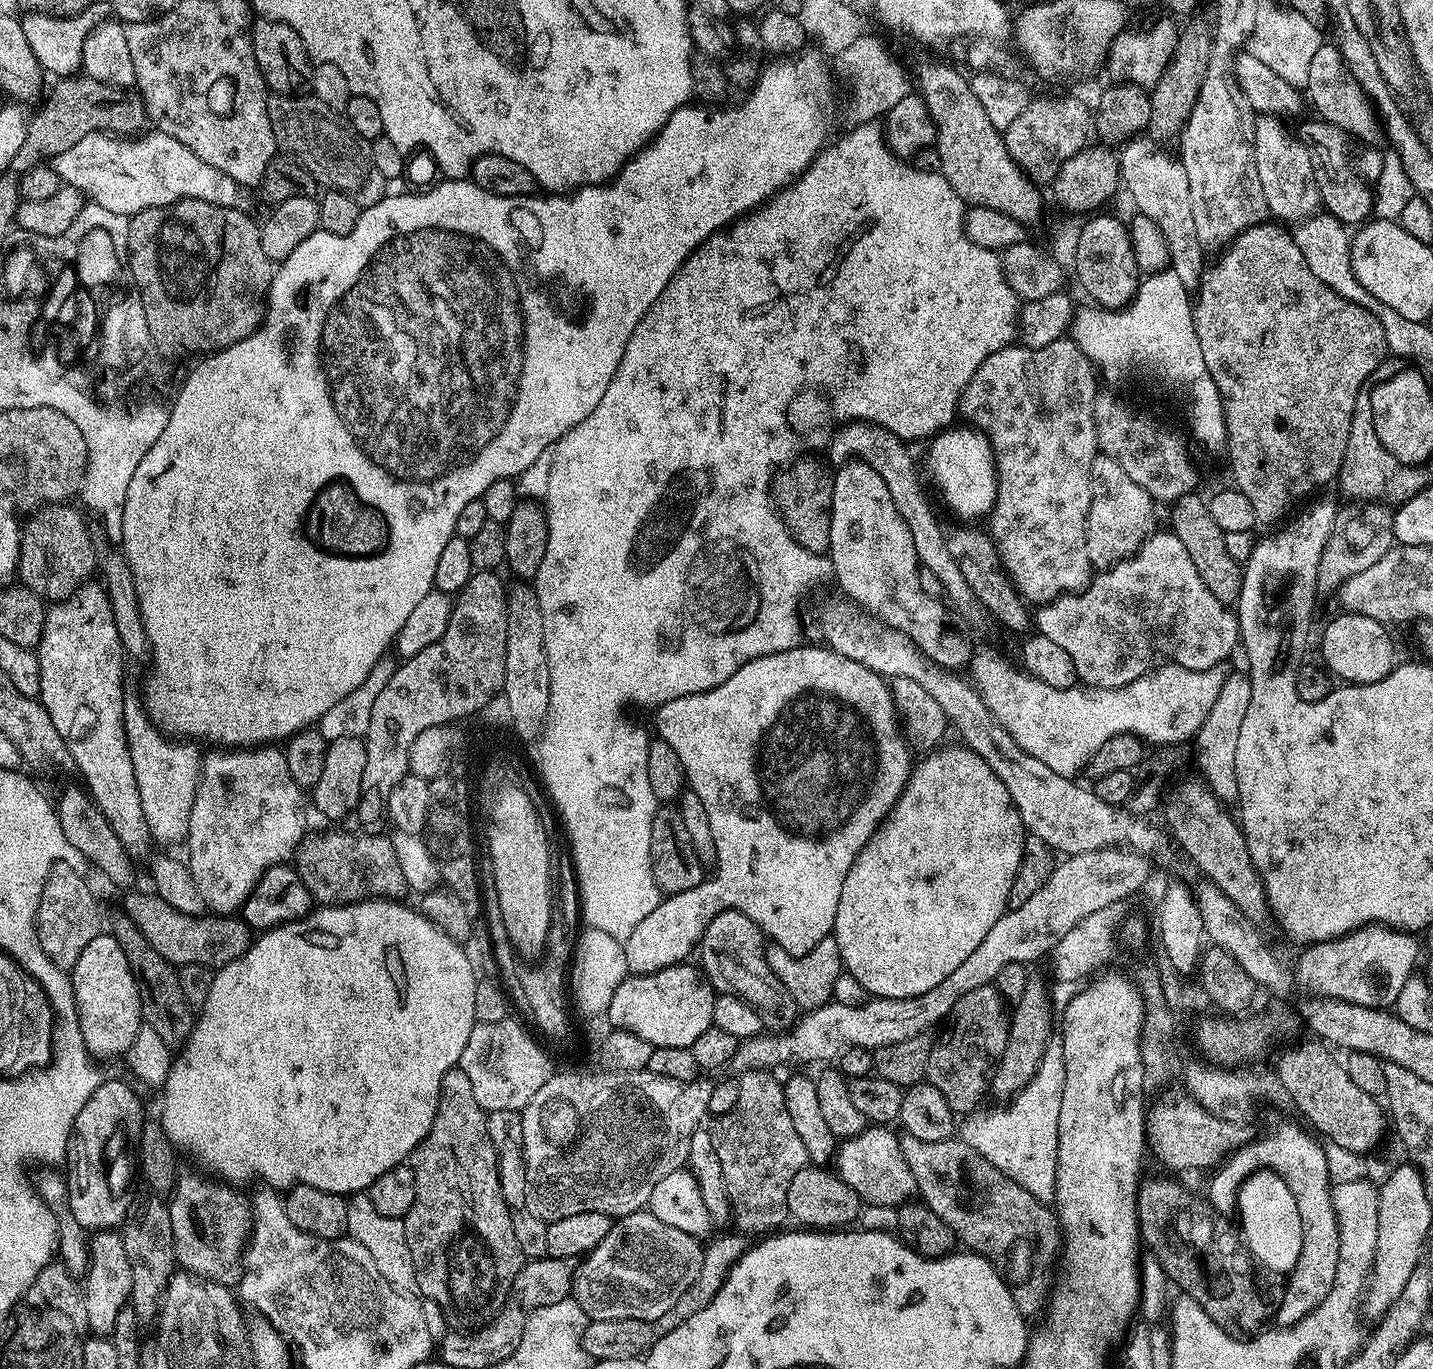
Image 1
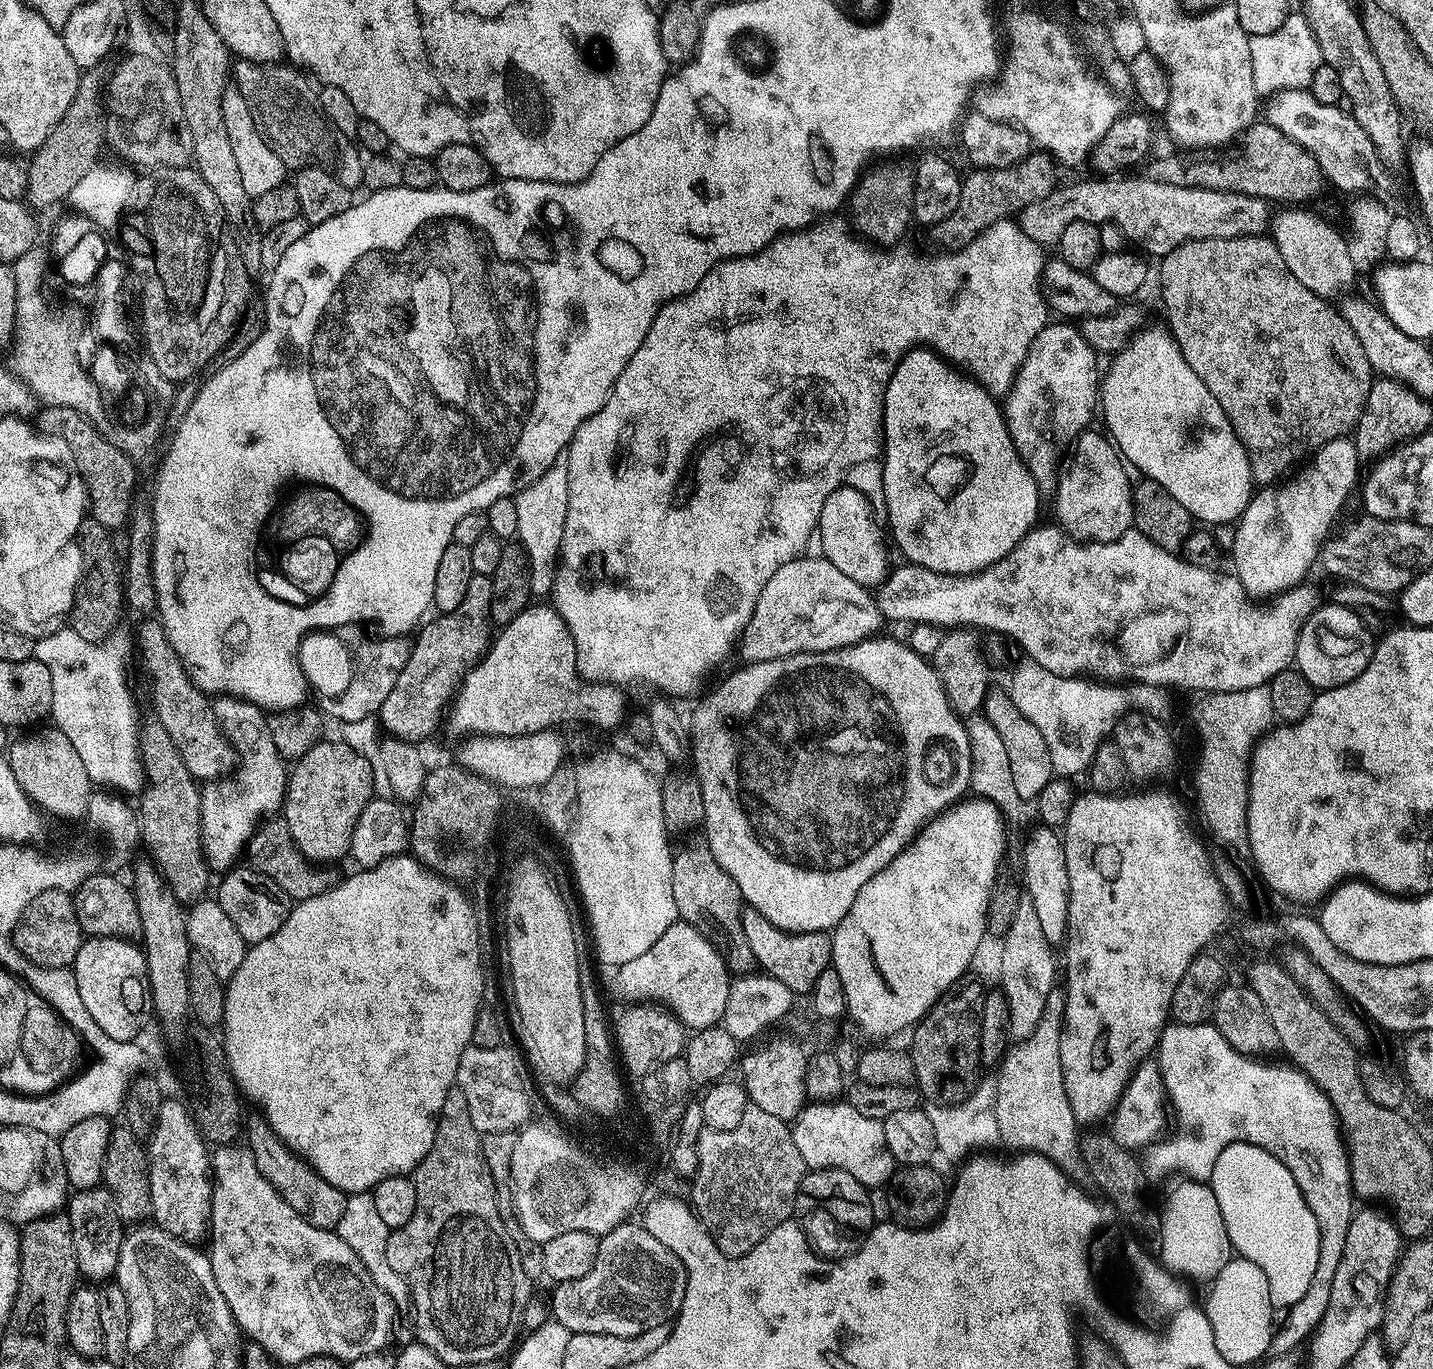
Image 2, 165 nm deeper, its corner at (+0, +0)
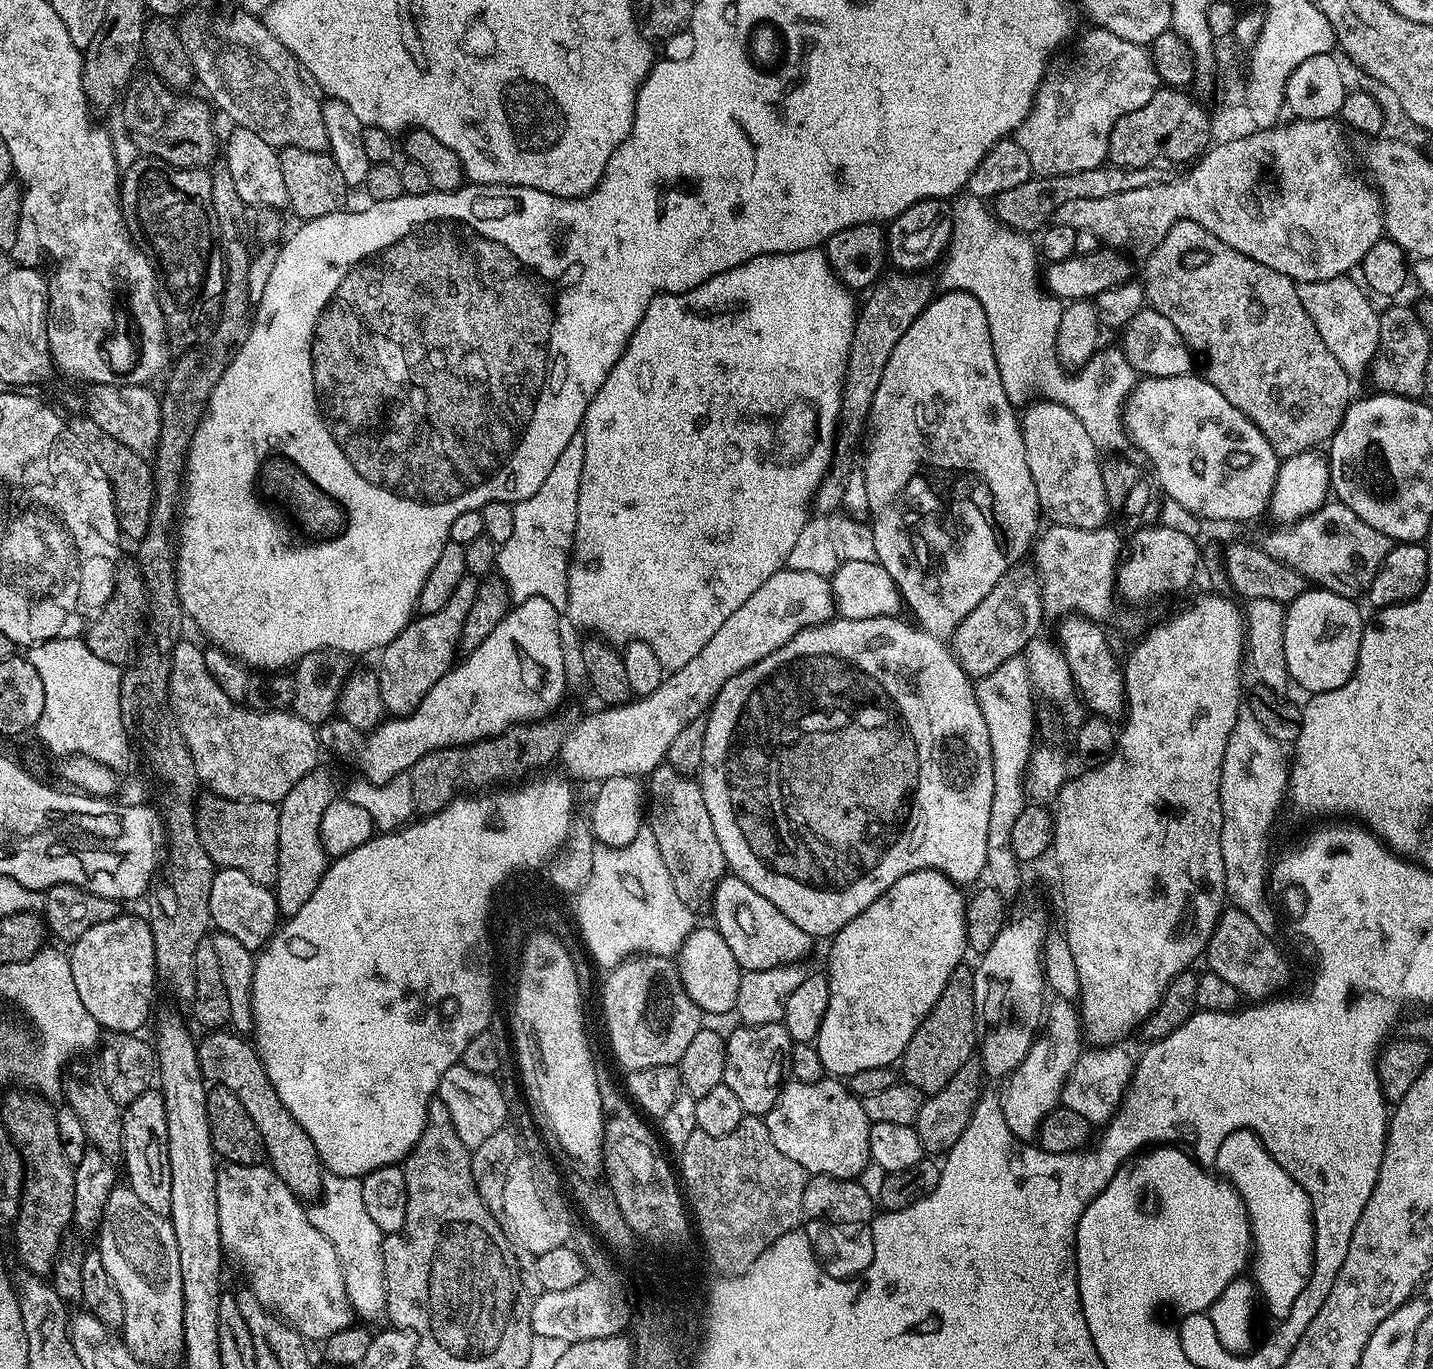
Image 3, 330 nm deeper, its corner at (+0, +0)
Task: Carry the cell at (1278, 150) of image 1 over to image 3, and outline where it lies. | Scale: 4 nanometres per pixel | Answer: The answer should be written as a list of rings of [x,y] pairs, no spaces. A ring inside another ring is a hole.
[[[1339,276],[1296,285],[1302,310],[1310,314],[1310,322],[1314,322],[1318,334],[1322,334],[1322,342],[1326,342],[1330,354],[1342,362],[1342,370],[1352,378],[1358,378],[1363,372],[1365,375],[1380,351],[1380,312],[1368,301],[1369,293],[1357,284],[1348,276]]]

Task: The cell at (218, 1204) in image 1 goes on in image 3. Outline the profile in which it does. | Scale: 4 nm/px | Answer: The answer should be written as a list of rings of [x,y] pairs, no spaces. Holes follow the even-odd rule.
[[[159,1087],[147,1088],[134,1102],[123,1109],[122,1118],[122,1168],[128,1171],[127,1187],[138,1194],[144,1205],[150,1206],[154,1214],[168,1216],[170,1212],[170,1158],[168,1157],[168,1135],[166,1134],[166,1106]]]

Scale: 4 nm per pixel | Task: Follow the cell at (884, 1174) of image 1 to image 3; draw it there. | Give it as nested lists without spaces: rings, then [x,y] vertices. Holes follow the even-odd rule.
[[[825,1078],[818,1082],[789,1079],[763,1122],[766,1130],[770,1130],[774,1146],[812,1176],[856,1180],[871,1161],[872,1124],[866,1118],[861,1097],[853,1096],[839,1079]]]

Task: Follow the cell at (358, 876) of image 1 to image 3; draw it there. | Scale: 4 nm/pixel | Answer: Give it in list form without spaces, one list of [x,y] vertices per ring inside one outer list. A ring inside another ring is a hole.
[[[204,794],[195,801],[194,807],[198,842],[202,842],[202,850],[206,850],[217,869],[242,870],[242,874],[250,874],[254,882],[275,885],[280,817],[277,805],[261,800],[231,800],[225,796]]]

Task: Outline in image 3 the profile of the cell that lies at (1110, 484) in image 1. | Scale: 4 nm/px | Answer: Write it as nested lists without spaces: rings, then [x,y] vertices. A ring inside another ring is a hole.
[[[1043,398],[1034,400],[1023,409],[1020,429],[1030,478],[1034,478],[1034,486],[1038,490],[1041,513],[1047,519],[1049,516],[1052,524],[1065,524],[1082,530],[1105,527],[1109,523],[1110,509],[1100,469],[1101,449],[1066,406]]]

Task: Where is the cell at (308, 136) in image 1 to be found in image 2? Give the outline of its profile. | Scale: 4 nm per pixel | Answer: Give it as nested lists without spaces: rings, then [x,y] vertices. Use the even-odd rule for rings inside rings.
[[[237,59],[234,64],[234,87],[240,91],[242,98],[246,98],[246,106],[250,106],[250,118],[254,118],[258,134],[262,134],[274,154],[282,158],[285,169],[319,166],[338,178],[342,186],[359,189],[364,183],[365,157],[353,137],[342,134],[342,130],[326,119],[320,108],[317,89],[312,89],[307,79],[309,77],[303,71],[284,62],[255,64]]]

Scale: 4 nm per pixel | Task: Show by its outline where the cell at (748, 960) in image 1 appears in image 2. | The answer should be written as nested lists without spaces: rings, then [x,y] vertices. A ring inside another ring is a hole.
[[[701,846],[677,851],[672,858],[672,885],[677,917],[698,929],[715,946],[729,973],[755,973],[758,965],[754,950],[750,950],[746,930],[742,930],[742,914],[746,907],[744,899],[738,890],[738,882],[734,882],[734,878],[722,870],[712,849]]]

